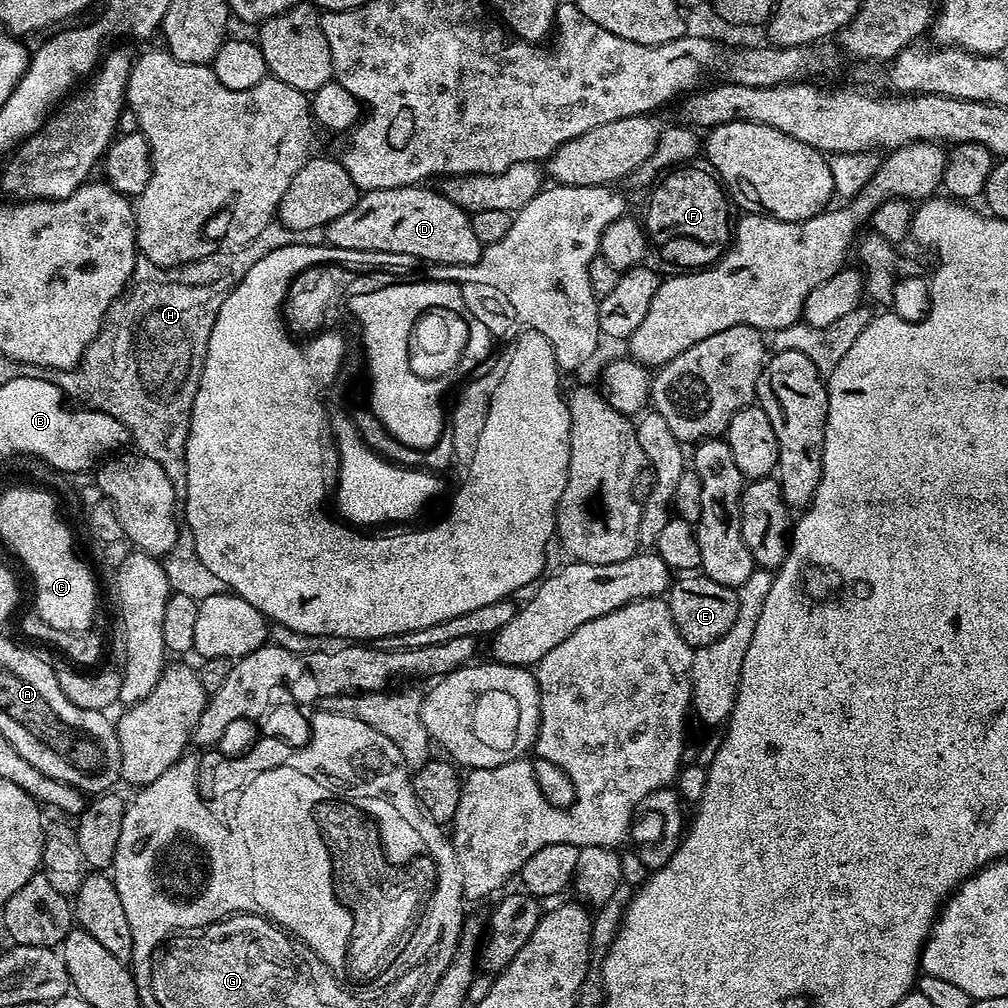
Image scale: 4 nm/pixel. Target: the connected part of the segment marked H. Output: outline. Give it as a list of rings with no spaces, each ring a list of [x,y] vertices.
[[[273,222],[249,244],[223,253],[224,280],[216,280],[213,284],[148,284],[145,288],[133,287],[125,291],[124,295],[119,296],[110,306],[100,333],[96,335],[94,342],[90,342],[80,363],[66,372],[56,372],[52,379],[65,397],[72,399],[73,396],[76,399],[73,401],[77,405],[93,412],[110,414],[110,418],[121,420],[130,433],[131,443],[133,445],[136,443],[135,451],[139,455],[168,462],[172,456],[171,448],[183,449],[185,442],[188,441],[188,427],[194,398],[200,389],[206,350],[210,342],[210,330],[214,330],[214,322],[218,318],[218,310],[222,310],[225,296],[236,289],[242,278],[246,278],[250,266],[266,258],[270,250],[278,250],[291,244],[323,244],[325,240],[324,228],[290,230],[282,223]]]

